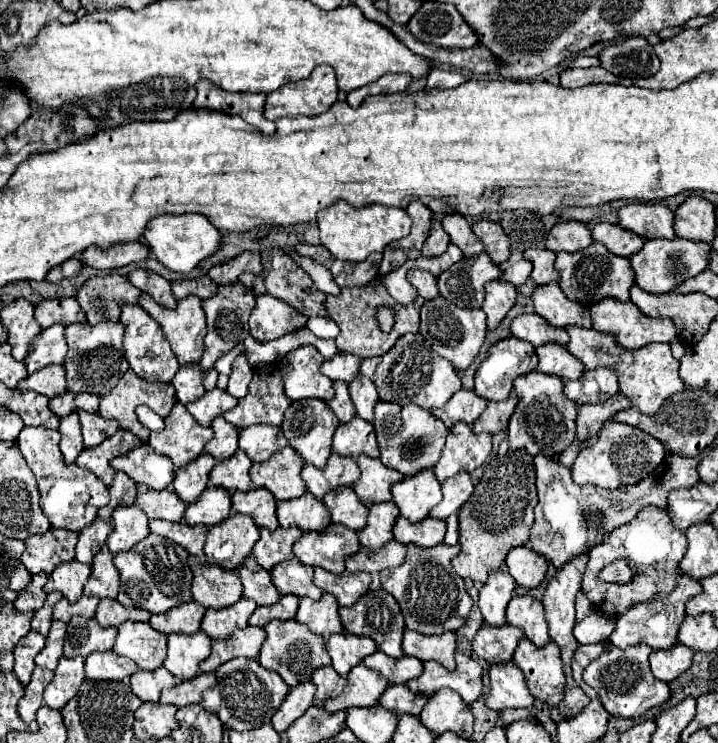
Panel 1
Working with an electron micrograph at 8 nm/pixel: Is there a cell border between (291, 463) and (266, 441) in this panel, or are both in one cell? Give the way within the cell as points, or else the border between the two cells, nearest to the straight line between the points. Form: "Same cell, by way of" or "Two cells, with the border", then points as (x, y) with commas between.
Two cells, with the border (252, 462), (262, 463), (263, 461), (268, 461), (271, 458), (271, 455), (279, 453), (279, 451), (282, 451), (288, 444)

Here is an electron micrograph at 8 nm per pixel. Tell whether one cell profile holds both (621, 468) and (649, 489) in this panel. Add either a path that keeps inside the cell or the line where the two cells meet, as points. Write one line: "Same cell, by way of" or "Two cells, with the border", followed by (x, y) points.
Two cells, with the border (586, 485), (598, 485), (610, 490), (636, 485), (639, 481), (650, 477), (664, 463), (664, 458), (668, 454)

